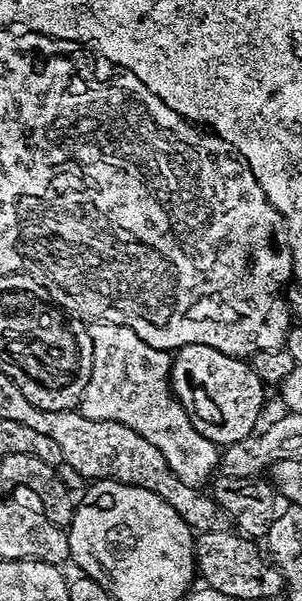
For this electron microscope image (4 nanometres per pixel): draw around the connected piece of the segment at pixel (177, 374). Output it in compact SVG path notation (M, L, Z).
M188 345L172 354L169 385L177 402L187 411L195 431L219 447L239 443L239 439L253 436L258 428L267 386L255 375L248 360L215 351L215 347Z

